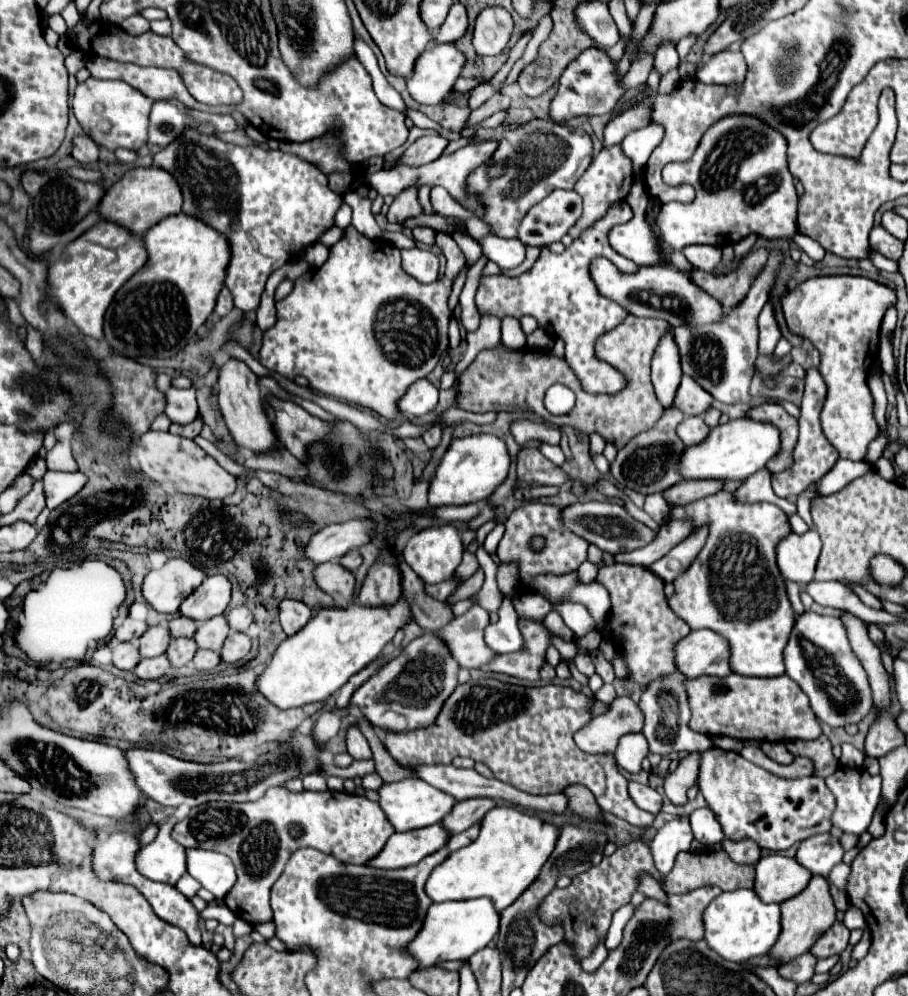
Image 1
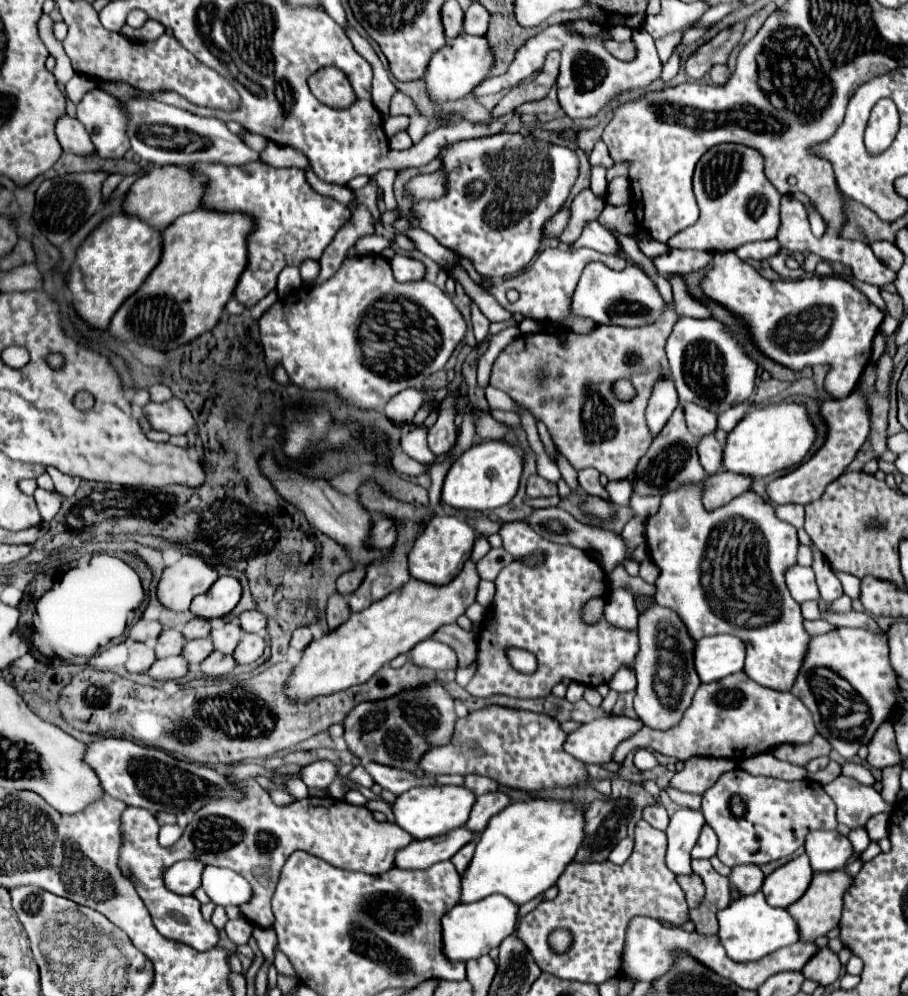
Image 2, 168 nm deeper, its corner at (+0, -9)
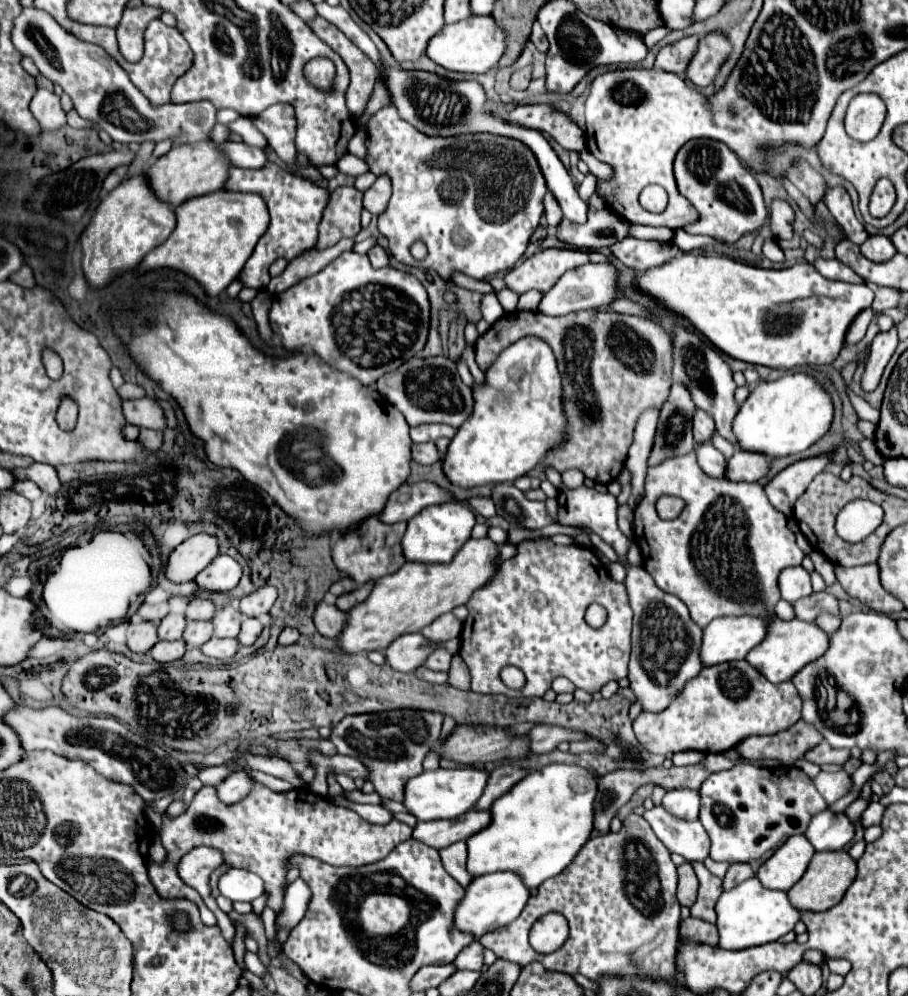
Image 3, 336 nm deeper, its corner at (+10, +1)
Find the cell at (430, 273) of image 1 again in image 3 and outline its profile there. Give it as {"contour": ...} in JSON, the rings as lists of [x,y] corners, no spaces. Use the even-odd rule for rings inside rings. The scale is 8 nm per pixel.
{"contour":[[[376,245],[374,249],[370,249],[368,257],[370,257],[370,263],[372,263],[374,267],[388,267],[388,265],[390,265],[390,255],[388,255],[388,251],[382,249],[380,245]]]}

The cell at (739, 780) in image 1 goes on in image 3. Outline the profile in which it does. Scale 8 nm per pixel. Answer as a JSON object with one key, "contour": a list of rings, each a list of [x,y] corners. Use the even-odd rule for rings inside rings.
{"contour":[[[738,763],[730,771],[718,771],[702,783],[700,823],[710,835],[710,857],[726,863],[748,863],[782,845],[788,837],[804,833],[810,819],[828,809],[812,779],[798,767],[754,767]]]}

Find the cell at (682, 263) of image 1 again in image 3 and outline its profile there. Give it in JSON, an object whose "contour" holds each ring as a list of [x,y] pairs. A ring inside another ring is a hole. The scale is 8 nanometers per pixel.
{"contour":[[[590,209],[586,225],[574,225],[568,219],[564,219],[558,225],[558,237],[574,245],[578,249],[604,249],[614,245],[618,239],[626,239],[630,235],[630,223],[626,219],[618,217],[612,209],[594,211]]]}

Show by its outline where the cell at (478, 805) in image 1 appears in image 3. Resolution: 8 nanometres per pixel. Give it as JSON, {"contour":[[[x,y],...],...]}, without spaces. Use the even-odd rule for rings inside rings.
{"contour":[[[502,765],[502,767],[496,767],[490,777],[488,777],[488,783],[486,783],[486,791],[482,793],[482,799],[478,799],[478,803],[474,805],[474,809],[488,809],[494,799],[498,799],[500,795],[504,795],[506,791],[510,791],[520,779],[524,779],[528,775],[528,771],[524,769],[518,769],[518,767],[512,767],[512,765]]]}

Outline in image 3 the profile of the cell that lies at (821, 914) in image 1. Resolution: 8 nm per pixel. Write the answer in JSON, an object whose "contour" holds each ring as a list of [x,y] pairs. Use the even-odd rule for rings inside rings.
{"contour":[[[846,851],[814,853],[802,879],[788,891],[788,899],[798,911],[826,911],[842,899],[844,891],[850,887],[854,877],[856,877],[856,861],[850,859]]]}

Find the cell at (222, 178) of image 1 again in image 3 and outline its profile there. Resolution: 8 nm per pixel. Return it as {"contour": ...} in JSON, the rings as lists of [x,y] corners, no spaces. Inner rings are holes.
{"contour":[[[272,161],[266,163],[266,167],[262,167],[262,171],[250,171],[250,169],[242,169],[242,167],[232,165],[228,171],[228,179],[226,179],[224,189],[256,193],[268,205],[270,225],[268,225],[266,233],[260,237],[254,253],[250,255],[250,259],[246,261],[246,265],[242,267],[242,271],[238,275],[238,281],[242,281],[244,287],[264,289],[270,281],[268,267],[278,257],[284,257],[290,261],[290,259],[294,259],[314,247],[316,237],[318,237],[318,223],[322,221],[322,211],[326,209],[326,203],[330,201],[330,193],[328,193],[328,189],[318,187],[312,181],[278,167]],[[290,251],[300,251],[300,253],[290,253]]]}

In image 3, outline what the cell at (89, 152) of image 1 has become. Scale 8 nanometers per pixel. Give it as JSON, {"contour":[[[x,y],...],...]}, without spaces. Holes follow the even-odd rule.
{"contour":[[[38,89],[38,93],[34,95],[34,99],[30,103],[30,111],[38,119],[40,127],[46,131],[56,131],[56,129],[62,129],[68,125],[66,111],[60,105],[60,97],[52,91]]]}

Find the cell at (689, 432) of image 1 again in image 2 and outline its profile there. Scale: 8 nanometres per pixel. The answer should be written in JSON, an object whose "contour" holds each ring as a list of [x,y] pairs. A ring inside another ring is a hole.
{"contour":[[[714,437],[700,439],[698,455],[700,455],[700,463],[708,475],[716,475],[724,469],[722,467],[722,445]]]}

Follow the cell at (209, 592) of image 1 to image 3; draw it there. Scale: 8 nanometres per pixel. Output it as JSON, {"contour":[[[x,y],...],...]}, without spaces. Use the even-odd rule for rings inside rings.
{"contour":[[[218,555],[196,579],[194,583],[198,585],[198,589],[208,591],[208,593],[222,593],[222,591],[230,591],[238,585],[242,575],[242,567],[238,565],[238,561],[234,561],[228,555]]]}

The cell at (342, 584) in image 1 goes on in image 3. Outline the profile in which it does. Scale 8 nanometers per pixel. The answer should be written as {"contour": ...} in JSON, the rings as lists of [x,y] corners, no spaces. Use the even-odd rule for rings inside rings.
{"contour":[[[320,601],[316,605],[314,625],[316,625],[320,635],[336,639],[340,635],[342,627],[346,625],[346,613],[340,611],[336,605],[328,605],[326,601]]]}

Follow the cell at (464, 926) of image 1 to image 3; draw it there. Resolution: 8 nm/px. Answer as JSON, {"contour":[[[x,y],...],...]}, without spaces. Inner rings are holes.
{"contour":[[[500,871],[500,873],[476,877],[466,887],[464,899],[458,901],[458,905],[456,905],[454,927],[462,933],[470,933],[474,939],[480,939],[486,931],[512,923],[522,913],[528,897],[530,897],[530,891],[522,885],[522,881],[518,879],[516,873]]]}

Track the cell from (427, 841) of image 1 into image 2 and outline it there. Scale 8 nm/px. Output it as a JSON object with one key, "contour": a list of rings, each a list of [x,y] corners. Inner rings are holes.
{"contour":[[[452,829],[444,837],[430,837],[428,841],[414,841],[404,847],[396,857],[396,867],[402,869],[428,869],[438,861],[448,861],[470,841],[476,841],[476,833],[470,829]]]}

